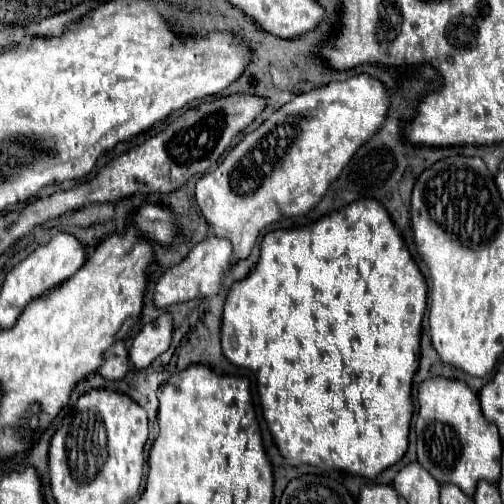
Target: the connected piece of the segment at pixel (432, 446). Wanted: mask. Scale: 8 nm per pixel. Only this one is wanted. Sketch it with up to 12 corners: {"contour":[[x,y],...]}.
{"contour":[[464,380],[418,388],[418,462],[472,496],[502,438]]}

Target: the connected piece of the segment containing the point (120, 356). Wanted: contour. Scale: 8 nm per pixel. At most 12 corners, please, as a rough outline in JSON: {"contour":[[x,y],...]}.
{"contour":[[120,340],[108,350],[100,374],[122,380],[130,370],[128,348]]}

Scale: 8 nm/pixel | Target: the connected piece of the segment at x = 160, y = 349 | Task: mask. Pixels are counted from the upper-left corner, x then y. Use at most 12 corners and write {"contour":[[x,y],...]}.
{"contour":[[170,312],[142,326],[130,348],[134,368],[148,368],[170,348]]}

